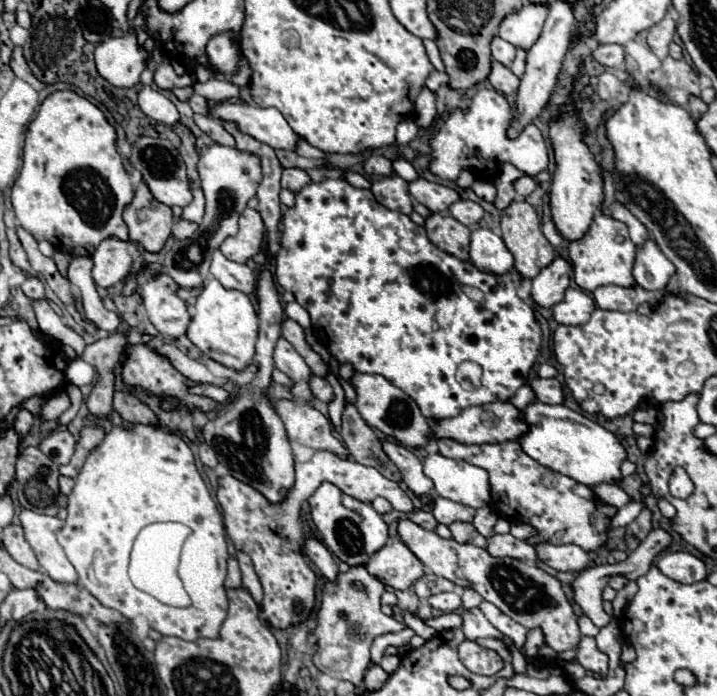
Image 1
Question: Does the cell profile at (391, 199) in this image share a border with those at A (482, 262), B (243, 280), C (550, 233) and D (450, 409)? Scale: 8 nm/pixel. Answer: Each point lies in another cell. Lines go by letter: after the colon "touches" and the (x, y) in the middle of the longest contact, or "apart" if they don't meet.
A: apart
B: apart
C: apart
D: touches (385, 205)

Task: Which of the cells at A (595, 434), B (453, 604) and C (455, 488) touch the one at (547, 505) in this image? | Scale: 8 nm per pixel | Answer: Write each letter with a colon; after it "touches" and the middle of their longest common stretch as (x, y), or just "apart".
A: touches (550, 468)
B: apart
C: touches (474, 465)

